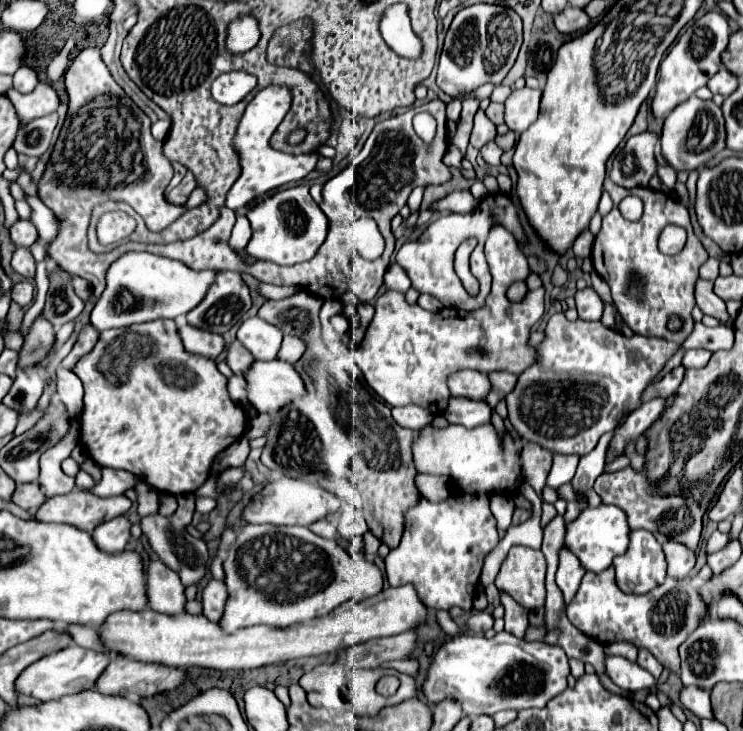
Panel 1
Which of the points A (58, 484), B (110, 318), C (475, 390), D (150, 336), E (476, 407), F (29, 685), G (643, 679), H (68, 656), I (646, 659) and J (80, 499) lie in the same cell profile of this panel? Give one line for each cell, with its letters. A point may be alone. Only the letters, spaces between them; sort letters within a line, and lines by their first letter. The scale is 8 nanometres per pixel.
A
B
C
D
E
F H
G
I
J

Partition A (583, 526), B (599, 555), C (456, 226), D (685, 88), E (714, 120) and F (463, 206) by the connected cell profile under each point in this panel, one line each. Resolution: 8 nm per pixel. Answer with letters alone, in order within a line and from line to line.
A B
C
D
E
F

